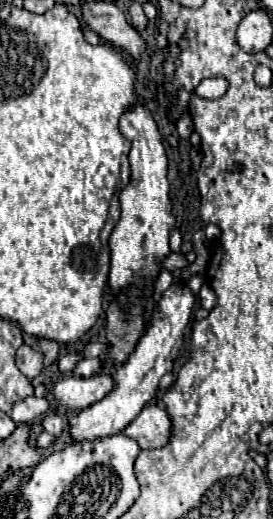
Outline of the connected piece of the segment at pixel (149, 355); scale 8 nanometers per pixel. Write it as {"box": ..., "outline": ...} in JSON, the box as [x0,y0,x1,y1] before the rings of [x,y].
{"box":[69,282,195,440],"outline":[[[173,282],[169,290],[163,292],[157,310],[151,316],[151,326],[137,342],[135,352],[127,358],[125,366],[119,368],[113,376],[115,388],[111,394],[107,394],[103,400],[91,404],[89,408],[81,410],[77,416],[69,420],[71,436],[75,440],[93,440],[97,436],[113,436],[121,432],[139,412],[141,408],[155,396],[159,380],[163,374],[171,372],[173,358],[179,354],[179,348],[183,344],[183,336],[187,334],[187,324],[191,320],[191,308],[193,308],[195,296],[191,288],[183,282]]]}

